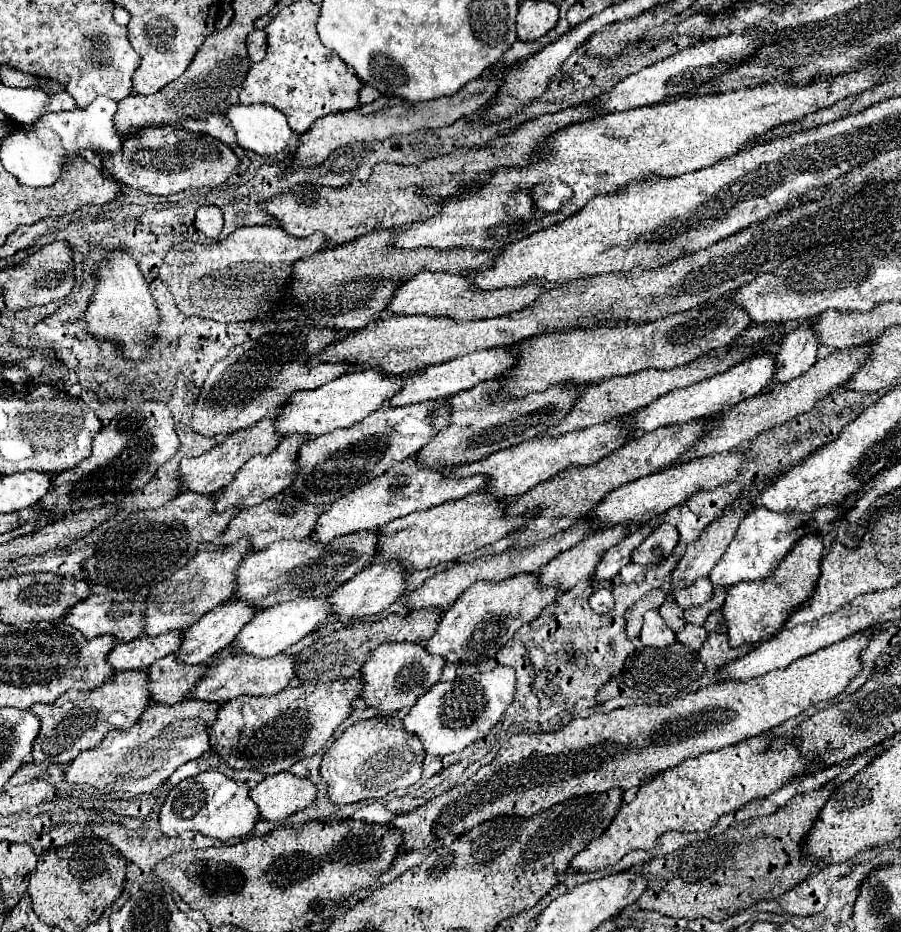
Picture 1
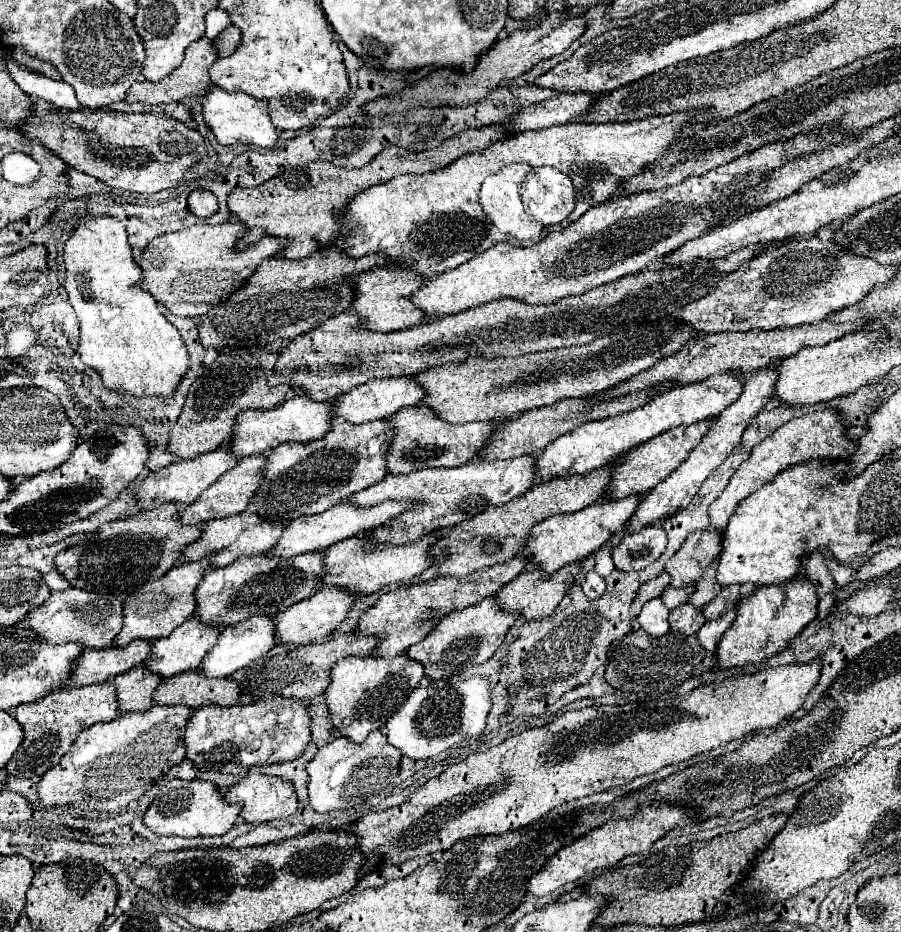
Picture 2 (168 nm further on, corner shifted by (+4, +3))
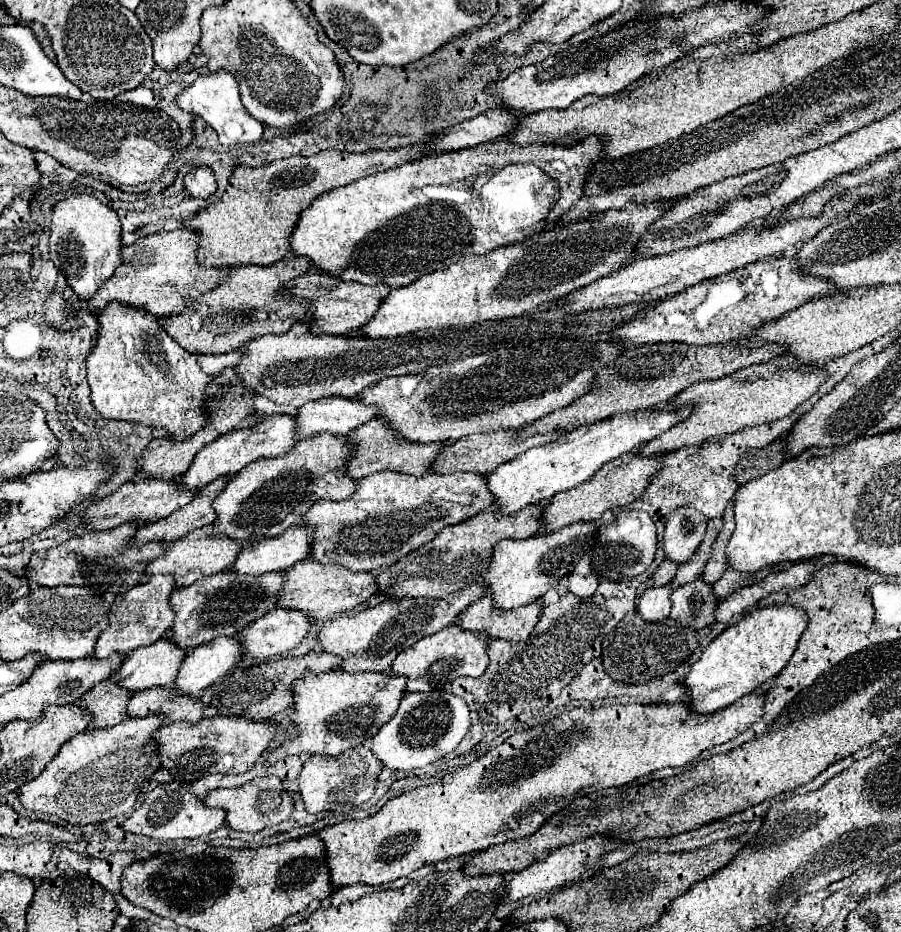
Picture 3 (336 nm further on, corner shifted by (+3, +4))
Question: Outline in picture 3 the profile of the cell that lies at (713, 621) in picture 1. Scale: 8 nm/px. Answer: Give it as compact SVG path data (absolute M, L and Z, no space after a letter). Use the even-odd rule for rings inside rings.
M767 567L767 569L761 569L757 573L741 573L741 571L735 571L735 569L727 569L723 573L723 577L713 585L715 589L715 595L719 597L719 601L723 601L725 597L733 595L735 591L739 591L741 587L747 587L747 585L753 585L757 581L761 581L765 575L769 575L773 569Z

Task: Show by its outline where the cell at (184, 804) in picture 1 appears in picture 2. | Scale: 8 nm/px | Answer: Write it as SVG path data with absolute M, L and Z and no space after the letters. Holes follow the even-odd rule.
M170 780L144 814L144 824L156 836L224 836L240 816L238 804L228 804L220 788L208 780Z

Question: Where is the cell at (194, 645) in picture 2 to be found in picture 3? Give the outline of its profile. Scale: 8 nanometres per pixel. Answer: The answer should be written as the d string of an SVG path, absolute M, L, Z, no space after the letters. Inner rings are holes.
M163 637L153 645L129 653L109 679L131 693L151 687L171 687L185 653L185 649L173 647L173 643Z

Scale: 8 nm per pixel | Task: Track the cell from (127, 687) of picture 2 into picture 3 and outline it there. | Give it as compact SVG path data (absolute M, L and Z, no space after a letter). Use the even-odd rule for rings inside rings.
M101 681L97 683L91 691L83 695L75 705L83 707L89 711L91 721L89 721L89 731L93 729L107 729L113 727L127 717L127 701L131 697L131 691L125 691L123 687L117 687L113 681Z

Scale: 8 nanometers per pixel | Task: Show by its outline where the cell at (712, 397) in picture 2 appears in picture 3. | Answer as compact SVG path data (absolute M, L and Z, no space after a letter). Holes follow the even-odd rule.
M683 407L675 413L645 409L645 411L637 411L637 413L615 415L601 423L585 425L585 427L579 427L565 435L561 433L557 441L551 441L543 447L529 449L523 455L519 455L517 459L503 463L493 473L489 473L487 489L493 493L499 513L503 513L503 515L515 513L527 505L547 501L555 493L569 491L569 489L577 487L577 483L585 483L585 479L589 479L607 461L617 459L623 453L641 449L645 443L649 443L649 439L661 435L663 431L667 431L669 427L673 427L675 423L685 419L687 415L689 415L689 407Z

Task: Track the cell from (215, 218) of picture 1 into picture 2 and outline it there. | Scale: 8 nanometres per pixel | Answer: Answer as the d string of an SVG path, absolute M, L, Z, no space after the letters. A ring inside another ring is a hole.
M194 190L188 196L188 208L194 216L198 216L202 220L208 220L218 212L218 202L216 202L216 196L212 192Z

